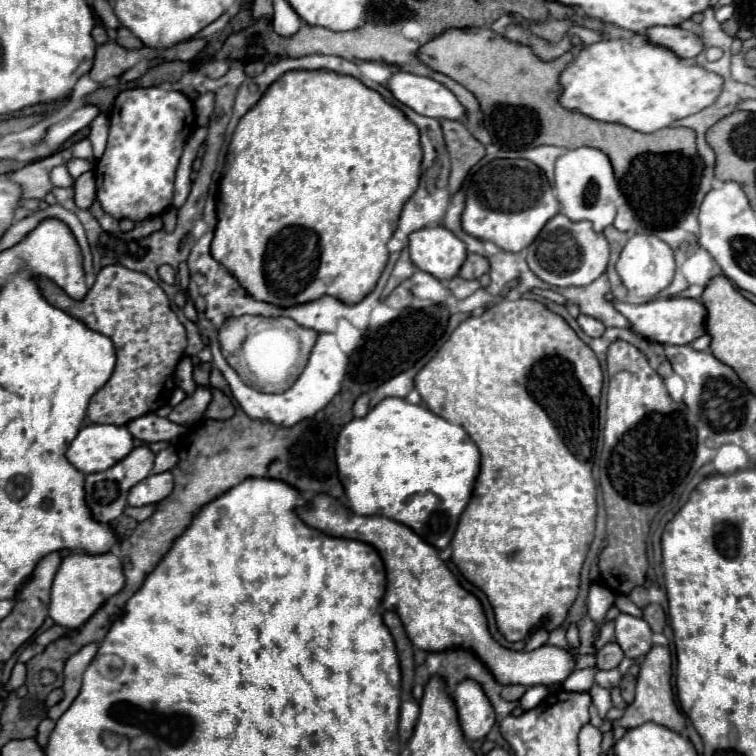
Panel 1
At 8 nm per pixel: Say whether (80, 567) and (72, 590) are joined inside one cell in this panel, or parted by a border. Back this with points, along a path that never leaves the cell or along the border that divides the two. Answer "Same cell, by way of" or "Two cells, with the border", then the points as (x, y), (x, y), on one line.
Same cell, by way of (71, 578)

